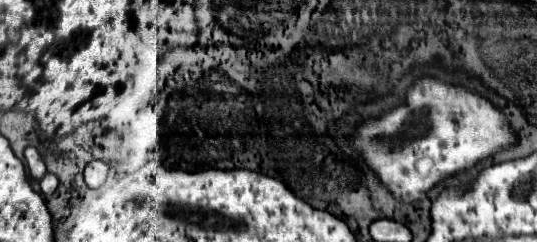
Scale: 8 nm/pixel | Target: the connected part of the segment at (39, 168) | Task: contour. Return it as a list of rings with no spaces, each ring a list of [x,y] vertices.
[[[29,146],[25,150],[25,160],[27,160],[27,166],[29,166],[29,172],[33,178],[43,178],[45,174],[45,162],[43,162],[43,156],[39,154],[39,150],[35,146]]]

